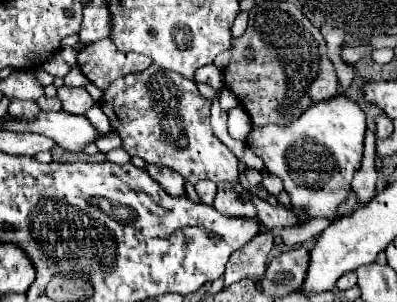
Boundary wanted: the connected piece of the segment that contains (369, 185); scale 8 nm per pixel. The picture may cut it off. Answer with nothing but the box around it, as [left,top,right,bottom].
[352,130,376,204]

